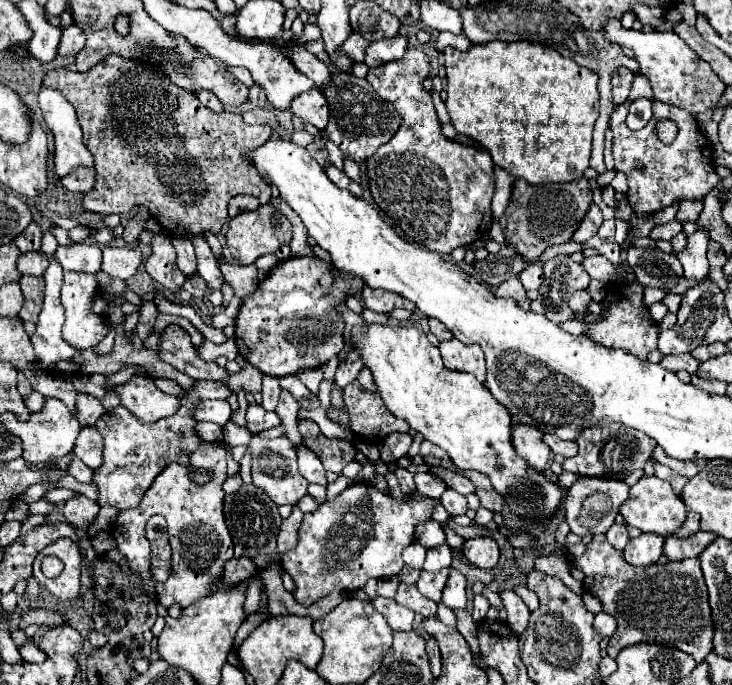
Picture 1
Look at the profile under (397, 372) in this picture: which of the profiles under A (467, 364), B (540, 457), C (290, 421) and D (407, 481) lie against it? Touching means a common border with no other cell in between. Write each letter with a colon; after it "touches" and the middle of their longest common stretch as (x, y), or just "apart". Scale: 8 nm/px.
A: touches (456, 370)
B: touches (518, 453)
C: apart
D: apart

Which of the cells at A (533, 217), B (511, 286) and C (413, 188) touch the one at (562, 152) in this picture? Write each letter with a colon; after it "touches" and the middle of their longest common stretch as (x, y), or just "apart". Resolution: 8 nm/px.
A: touches (548, 182)
B: apart
C: touches (489, 154)

